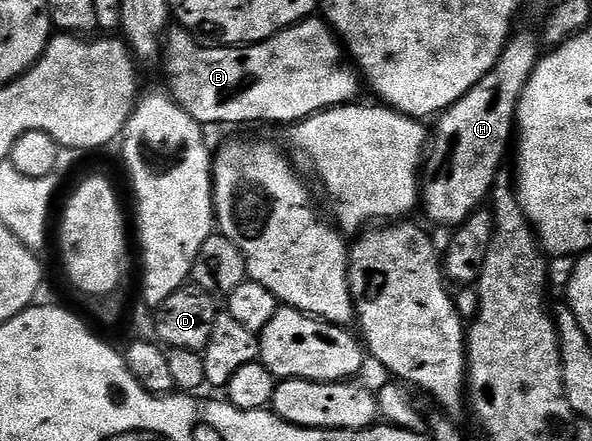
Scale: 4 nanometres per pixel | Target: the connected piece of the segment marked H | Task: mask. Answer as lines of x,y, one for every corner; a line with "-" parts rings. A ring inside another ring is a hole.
514,33
501,53
501,59
479,80
477,86
472,86
465,95
453,106
449,106
436,119
437,127
431,130
431,141
423,158
423,169
419,175
421,183
420,209
433,222
441,226
457,228
464,224
477,210
482,209
481,202
493,193
493,184
502,169
501,161
505,158
505,145
510,145
515,134
517,121
517,105
523,96
523,88
527,80
531,80
538,58
542,57
543,46
533,34

